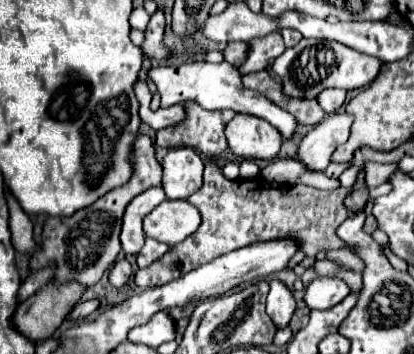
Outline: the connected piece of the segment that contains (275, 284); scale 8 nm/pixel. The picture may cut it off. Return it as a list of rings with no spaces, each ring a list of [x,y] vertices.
[[[272,278],[268,284],[270,284],[270,292],[266,298],[266,312],[278,328],[284,328],[284,326],[288,326],[292,312],[296,308],[292,290],[278,278]]]

